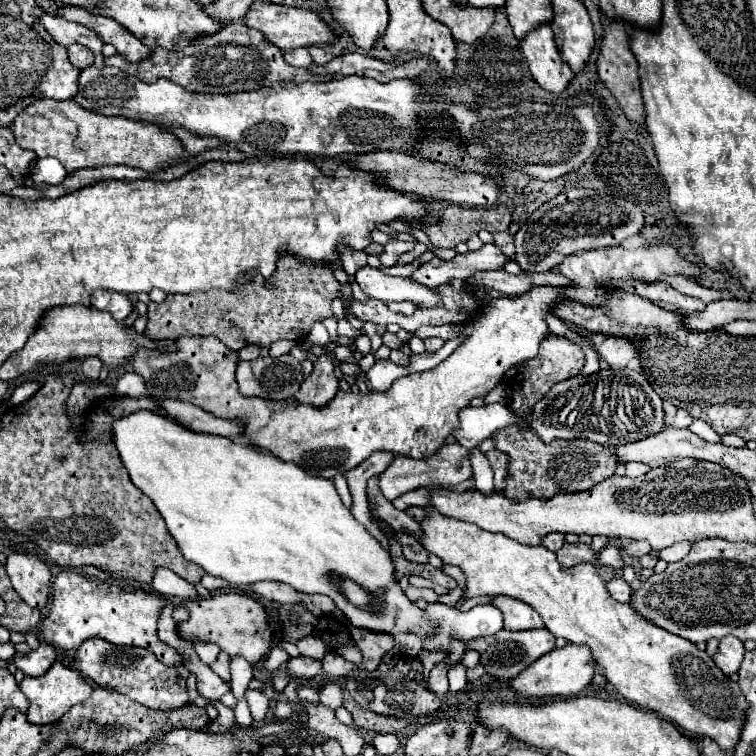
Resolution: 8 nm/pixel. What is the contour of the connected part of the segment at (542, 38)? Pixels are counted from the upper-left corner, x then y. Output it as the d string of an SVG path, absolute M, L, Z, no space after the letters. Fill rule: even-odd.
M550 25L534 29L526 39L520 41L522 53L528 61L534 81L548 93L562 93L572 81L574 73L564 65L554 45L554 33Z

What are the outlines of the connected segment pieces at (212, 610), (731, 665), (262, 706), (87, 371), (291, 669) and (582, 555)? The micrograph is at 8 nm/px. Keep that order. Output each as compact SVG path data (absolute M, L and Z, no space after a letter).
M218 593L210 599L188 599L182 601L182 605L188 607L190 619L178 625L178 631L184 639L190 641L208 641L220 645L220 649L228 655L242 655L248 659L250 665L260 663L272 645L274 629L268 621L266 609L252 597L240 595L240 593Z
M726 635L724 639L720 639L720 645L712 655L718 669L728 677L740 669L742 657L744 657L744 643L732 635Z
M248 689L248 691L245 691L245 698L248 701L248 707L250 707L254 721L262 721L268 713L268 701L264 699L264 695L256 689Z
M88 357L88 359L82 361L82 373L84 373L88 379L92 379L92 381L98 379L100 369L102 369L102 363L100 363L100 359L96 359L96 357Z
M296 657L296 659L290 659L286 663L286 671L292 677L300 677L300 679L312 679L312 677L324 673L322 661L312 659L312 657Z
M566 543L560 551L558 551L558 561L560 565L564 567L572 567L576 563L596 563L596 553L590 549L590 545L584 545L584 543Z

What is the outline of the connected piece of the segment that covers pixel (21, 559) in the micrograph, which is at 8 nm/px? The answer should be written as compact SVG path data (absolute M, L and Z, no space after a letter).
M10 553L6 561L8 577L16 589L16 593L34 609L44 609L50 593L50 571L48 565L42 563L34 555L26 553Z

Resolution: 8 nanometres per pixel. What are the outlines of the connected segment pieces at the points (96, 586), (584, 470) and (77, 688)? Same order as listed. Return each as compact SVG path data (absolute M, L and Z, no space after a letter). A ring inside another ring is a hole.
M62 569L52 585L52 607L50 607L50 627L44 627L46 643L58 649L78 649L82 641L90 637L106 639L114 645L134 645L152 651L160 663L166 667L174 667L182 663L182 655L158 639L158 617L166 599L136 589L124 591L118 583L104 583L92 577L84 577L74 573L74 569ZM50 629L50 633L48 633Z
M516 425L492 433L492 439L494 447L508 457L508 475L502 493L512 501L526 501L530 497L550 499L556 493L588 491L596 483L612 477L618 467L614 445L598 445L586 439L572 439L568 447L562 447L560 439L544 443L534 431L520 429Z
M56 661L44 675L40 677L24 677L24 681L20 683L22 693L28 697L30 707L26 711L28 721L36 723L36 725L50 725L56 723L70 707L74 707L76 703L86 701L92 695L92 685L74 669L68 669L66 665L62 665L60 661Z

